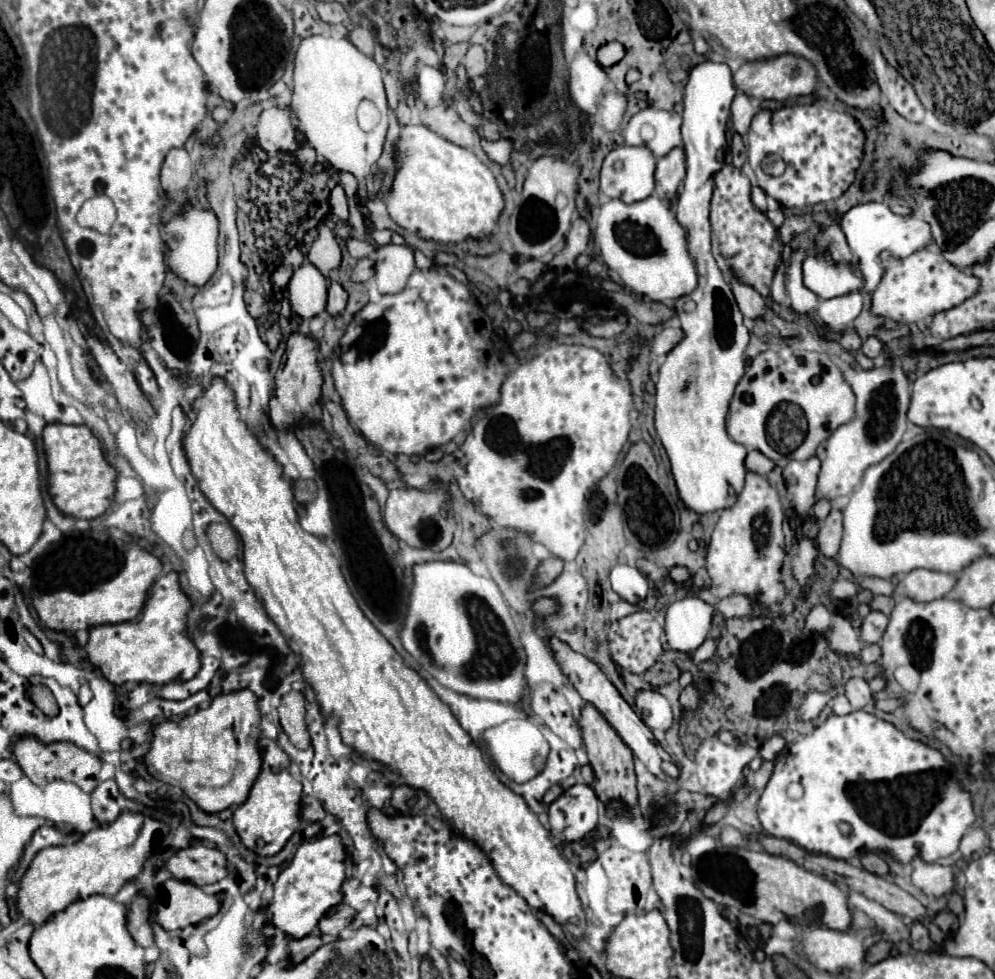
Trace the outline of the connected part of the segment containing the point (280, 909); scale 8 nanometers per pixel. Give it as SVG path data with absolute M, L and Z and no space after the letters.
M337 834L301 844L291 864L279 874L277 882L273 884L273 898L267 906L267 912L271 914L269 924L291 938L303 938L311 934L319 918L341 902L339 888L345 880L345 858L347 854Z

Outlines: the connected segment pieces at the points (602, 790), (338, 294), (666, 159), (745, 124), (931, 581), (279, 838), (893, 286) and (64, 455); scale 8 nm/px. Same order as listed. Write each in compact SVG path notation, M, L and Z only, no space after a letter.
M585 704L581 708L581 718L577 720L577 724L583 734L583 744L589 756L589 764L595 772L595 782L593 782L595 794L603 804L611 800L621 800L625 802L625 806L633 808L637 804L637 788L635 788L635 764L631 748L621 740L621 736L611 728L611 724L593 704Z
M331 282L329 298L327 298L327 312L331 316L337 316L337 314L341 314L345 310L345 304L347 304L347 292L343 290L341 284Z
M675 148L657 160L655 168L655 192L663 202L671 202L677 196L679 184L685 178L685 164L683 164L683 148Z
M737 92L733 106L731 106L731 122L733 122L733 130L741 136L747 134L751 120L755 116L755 108L749 96L743 96L743 92Z
M913 570L903 578L903 592L915 602L931 602L943 598L955 586L955 576L933 570Z
M261 738L259 752L263 758L259 776L249 792L249 798L233 812L233 826L247 850L259 856L275 856L301 824L301 784L289 774L289 756L275 744L275 740Z
M921 248L903 260L895 260L883 252L881 260L885 266L885 276L873 292L873 312L903 324L927 322L931 314L961 304L979 288L979 280L975 280L971 272L943 262L939 254L933 254L927 248Z
M47 424L43 428L43 448L47 456L47 486L57 510L65 516L93 520L113 502L117 472L103 456L101 442L87 426Z

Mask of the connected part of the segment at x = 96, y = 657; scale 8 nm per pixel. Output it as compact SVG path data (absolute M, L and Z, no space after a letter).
M169 572L167 576L161 576L149 588L139 618L123 624L95 626L89 630L89 640L85 644L87 662L99 668L115 686L125 682L167 684L191 680L201 668L201 658L193 642L185 636L185 616L189 608L191 600L181 592L177 574Z

